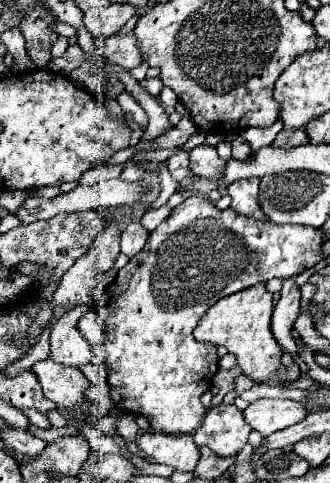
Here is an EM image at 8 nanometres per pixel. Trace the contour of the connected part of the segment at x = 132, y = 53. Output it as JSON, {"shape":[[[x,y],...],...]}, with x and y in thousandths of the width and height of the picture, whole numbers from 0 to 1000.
{"shape":[[[400,68],[370,72],[370,77],[327,77],[321,118],[376,143],[400,143],[430,130],[430,118],[424,118],[424,106],[418,106],[418,93]]]}

